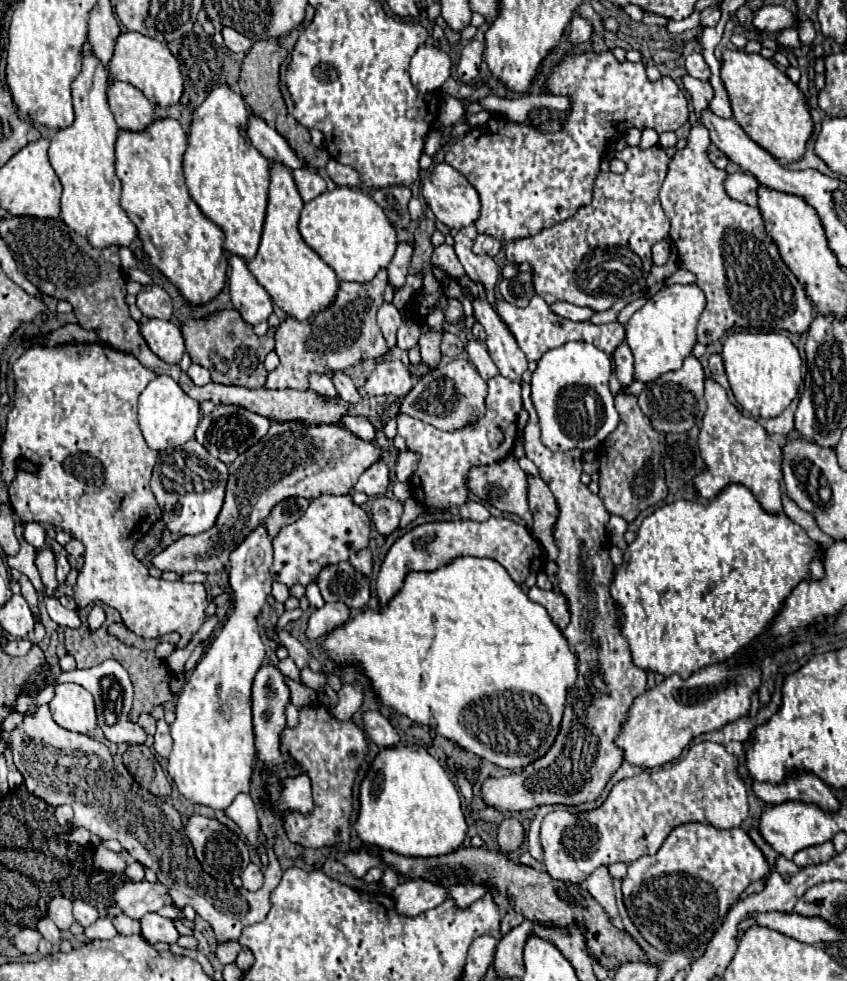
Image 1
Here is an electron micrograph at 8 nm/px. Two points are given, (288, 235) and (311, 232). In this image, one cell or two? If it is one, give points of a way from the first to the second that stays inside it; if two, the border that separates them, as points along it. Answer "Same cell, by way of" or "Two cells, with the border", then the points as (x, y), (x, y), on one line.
Two cells, with the border (305, 203), (301, 209), (297, 225), (300, 236), (332, 268), (339, 281)

